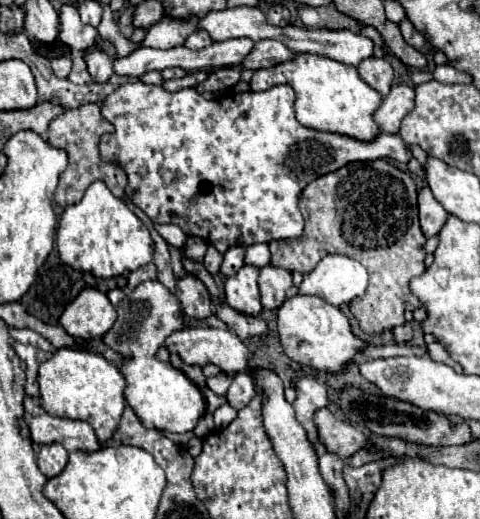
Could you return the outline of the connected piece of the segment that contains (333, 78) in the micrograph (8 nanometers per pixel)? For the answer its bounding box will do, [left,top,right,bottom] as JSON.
[249,54,381,140]

